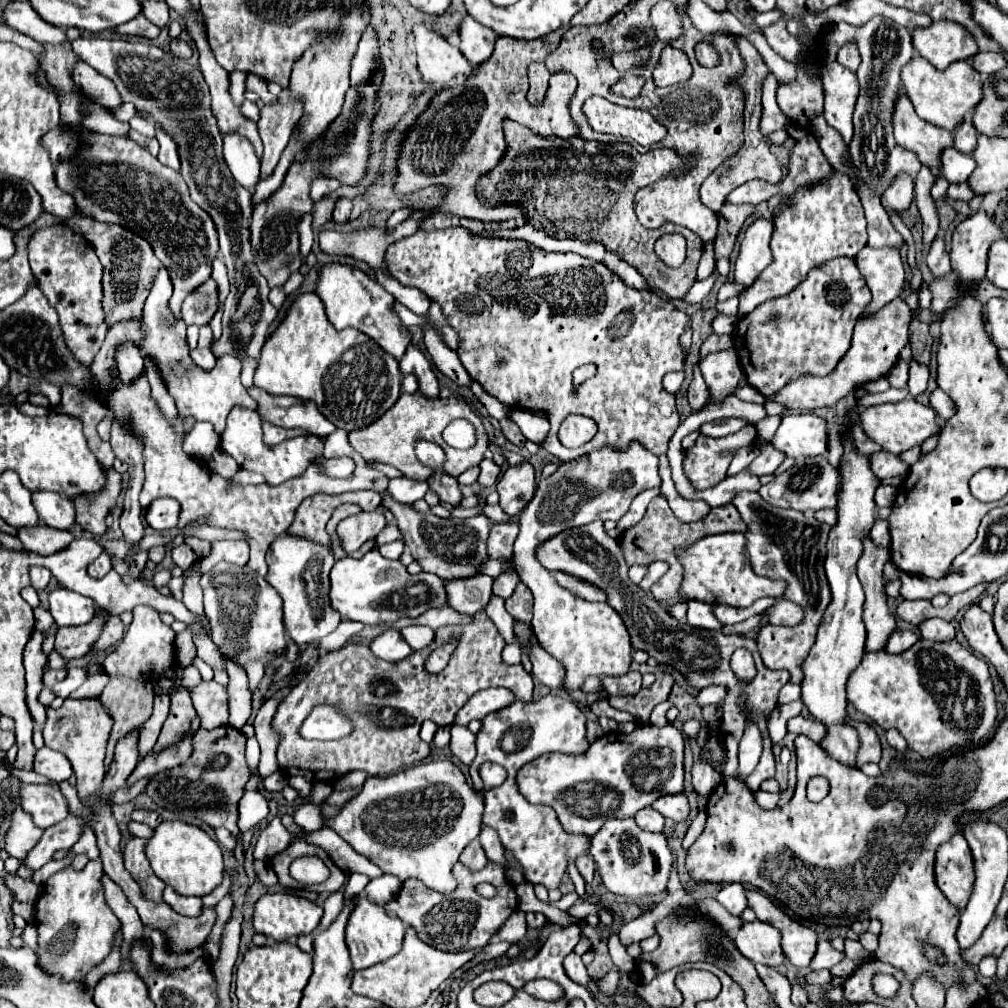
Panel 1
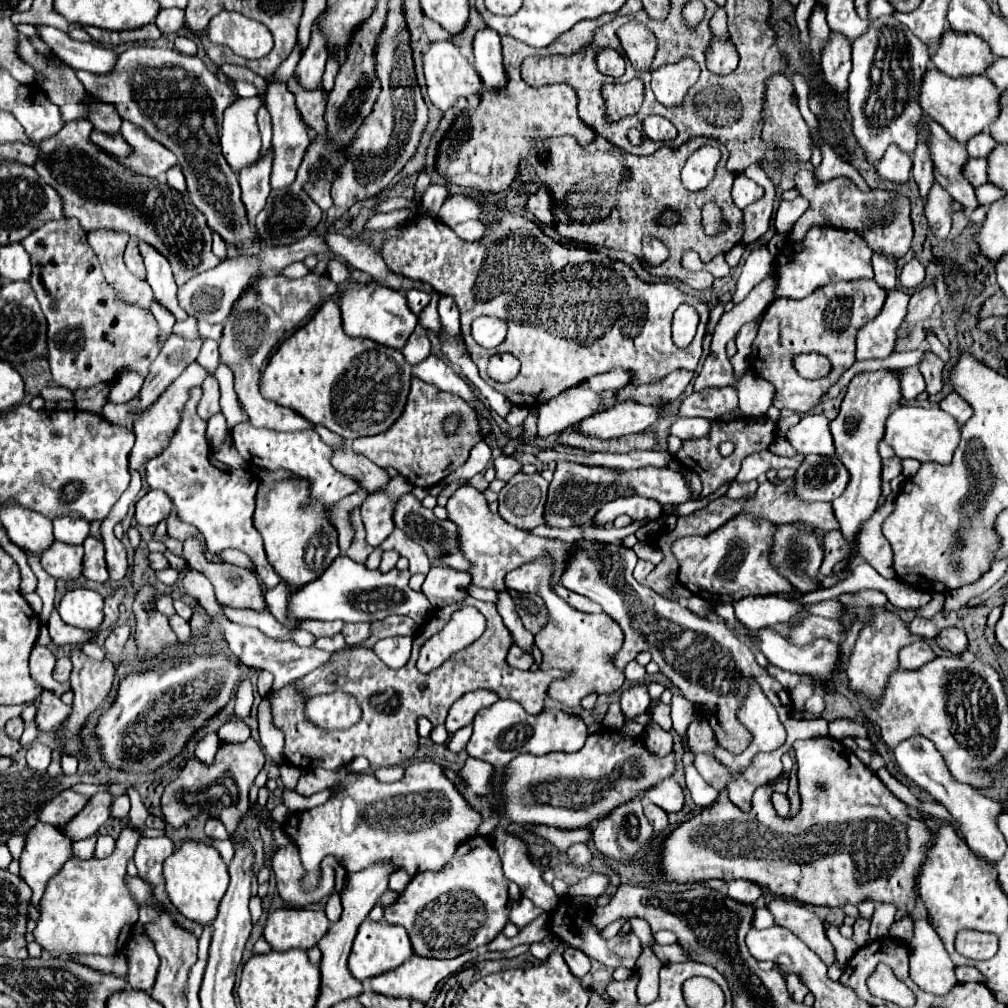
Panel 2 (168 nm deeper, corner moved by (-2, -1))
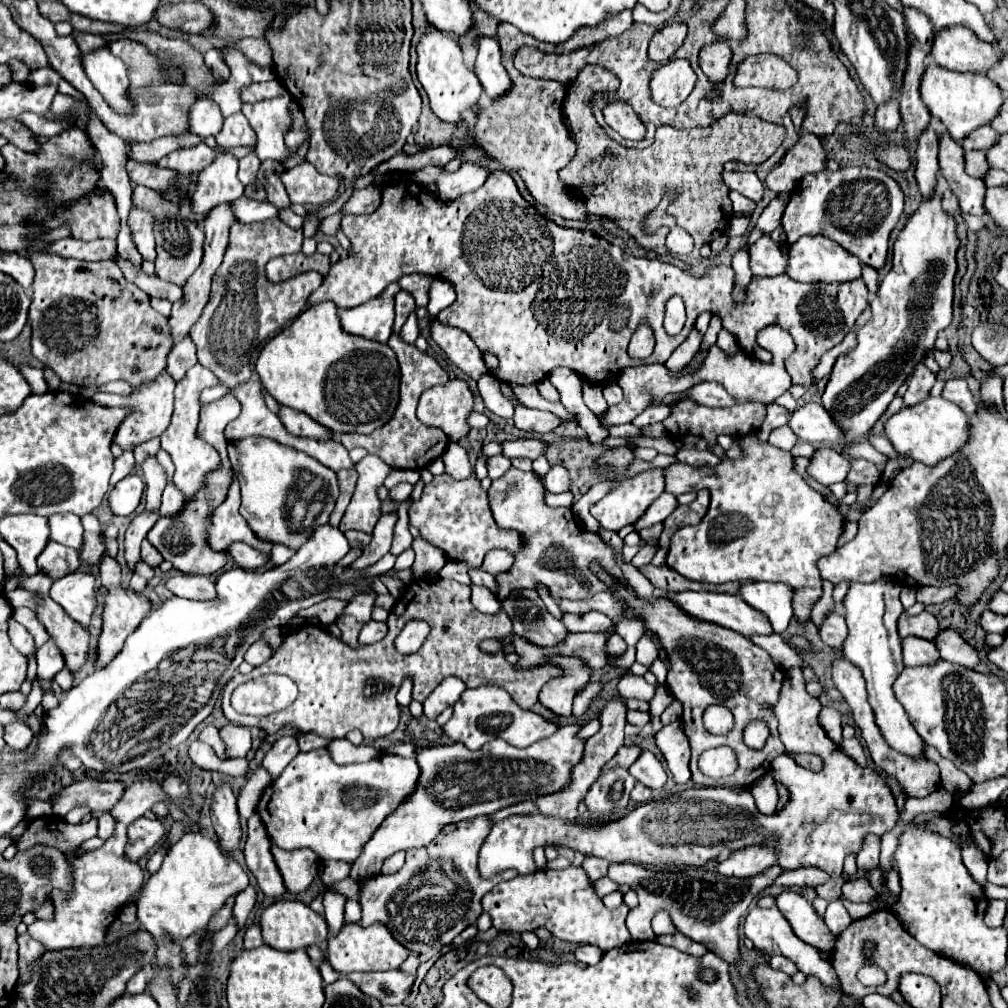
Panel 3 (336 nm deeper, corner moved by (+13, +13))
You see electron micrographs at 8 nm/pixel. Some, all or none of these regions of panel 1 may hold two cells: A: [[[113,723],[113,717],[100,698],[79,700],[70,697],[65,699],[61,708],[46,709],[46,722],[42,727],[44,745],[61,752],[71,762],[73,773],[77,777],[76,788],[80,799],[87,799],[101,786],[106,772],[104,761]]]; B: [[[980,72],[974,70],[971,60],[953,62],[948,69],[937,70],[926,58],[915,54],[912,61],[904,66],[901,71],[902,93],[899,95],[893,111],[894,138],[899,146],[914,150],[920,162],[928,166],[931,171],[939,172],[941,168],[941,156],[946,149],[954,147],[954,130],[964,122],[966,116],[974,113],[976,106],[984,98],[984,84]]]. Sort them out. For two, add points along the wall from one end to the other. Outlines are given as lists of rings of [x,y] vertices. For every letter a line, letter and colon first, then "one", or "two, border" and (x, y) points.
A: one
B: two, border (902, 92), (909, 99), (915, 113), (919, 117), (947, 129), (951, 133)

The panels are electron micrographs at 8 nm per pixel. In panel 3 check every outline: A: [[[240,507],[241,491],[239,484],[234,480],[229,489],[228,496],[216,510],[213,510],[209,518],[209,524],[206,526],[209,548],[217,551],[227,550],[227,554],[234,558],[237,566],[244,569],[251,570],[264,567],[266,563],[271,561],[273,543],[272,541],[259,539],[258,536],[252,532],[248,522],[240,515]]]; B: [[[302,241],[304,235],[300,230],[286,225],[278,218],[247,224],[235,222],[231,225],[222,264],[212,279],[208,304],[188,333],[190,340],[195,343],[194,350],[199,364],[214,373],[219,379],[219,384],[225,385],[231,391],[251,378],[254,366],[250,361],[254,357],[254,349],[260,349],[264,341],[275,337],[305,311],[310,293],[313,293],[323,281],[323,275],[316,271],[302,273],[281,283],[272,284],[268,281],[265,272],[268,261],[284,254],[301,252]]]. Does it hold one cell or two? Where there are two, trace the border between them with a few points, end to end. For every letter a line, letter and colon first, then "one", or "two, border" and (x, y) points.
A: two, border (227, 549), (232, 542), (240, 541), (270, 554)
B: one

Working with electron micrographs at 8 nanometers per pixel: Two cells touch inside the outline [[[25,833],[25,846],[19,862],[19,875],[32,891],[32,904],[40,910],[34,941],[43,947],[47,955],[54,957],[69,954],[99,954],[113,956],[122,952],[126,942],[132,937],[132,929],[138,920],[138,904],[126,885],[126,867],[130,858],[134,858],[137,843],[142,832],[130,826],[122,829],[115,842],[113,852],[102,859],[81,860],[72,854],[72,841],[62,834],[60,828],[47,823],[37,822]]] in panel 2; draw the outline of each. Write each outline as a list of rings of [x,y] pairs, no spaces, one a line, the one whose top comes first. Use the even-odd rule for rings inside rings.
[[[37,822],[36,825],[31,826],[25,833],[25,846],[23,847],[23,853],[21,853],[19,862],[19,875],[25,884],[29,885],[32,891],[32,904],[37,910],[40,910],[43,894],[46,889],[46,885],[56,872],[63,867],[63,864],[68,859],[73,858],[72,854],[72,841],[67,839],[62,834],[60,828],[54,827],[47,823]]]
[[[126,826],[116,840],[113,852],[107,857],[81,860],[73,856],[48,881],[40,906],[40,916],[36,921],[37,927],[32,932],[35,937],[34,941],[43,947],[47,955],[54,957],[67,957],[69,954],[113,956],[122,952],[126,942],[132,937],[133,926],[138,920],[138,904],[135,903],[134,896],[131,895],[126,885],[126,867],[129,859],[134,858],[141,836],[141,831]]]

